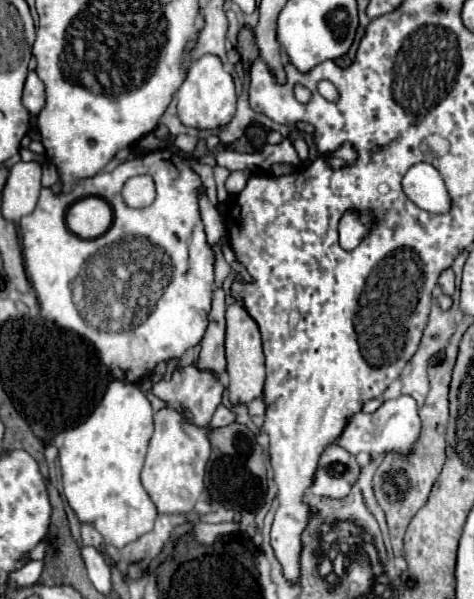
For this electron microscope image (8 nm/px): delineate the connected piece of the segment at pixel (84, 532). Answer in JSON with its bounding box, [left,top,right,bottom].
[81,523,103,547]

